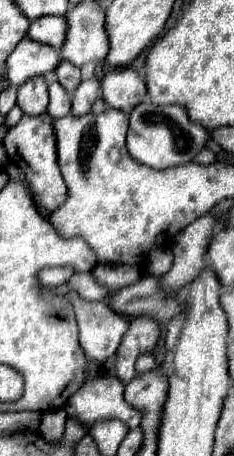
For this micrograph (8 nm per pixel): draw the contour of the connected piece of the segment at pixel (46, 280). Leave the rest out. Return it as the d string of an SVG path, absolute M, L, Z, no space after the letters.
M47 268L47 270L41 270L39 272L39 282L43 286L49 286L49 288L55 288L55 286L61 286L65 280L69 280L73 272L69 268Z

